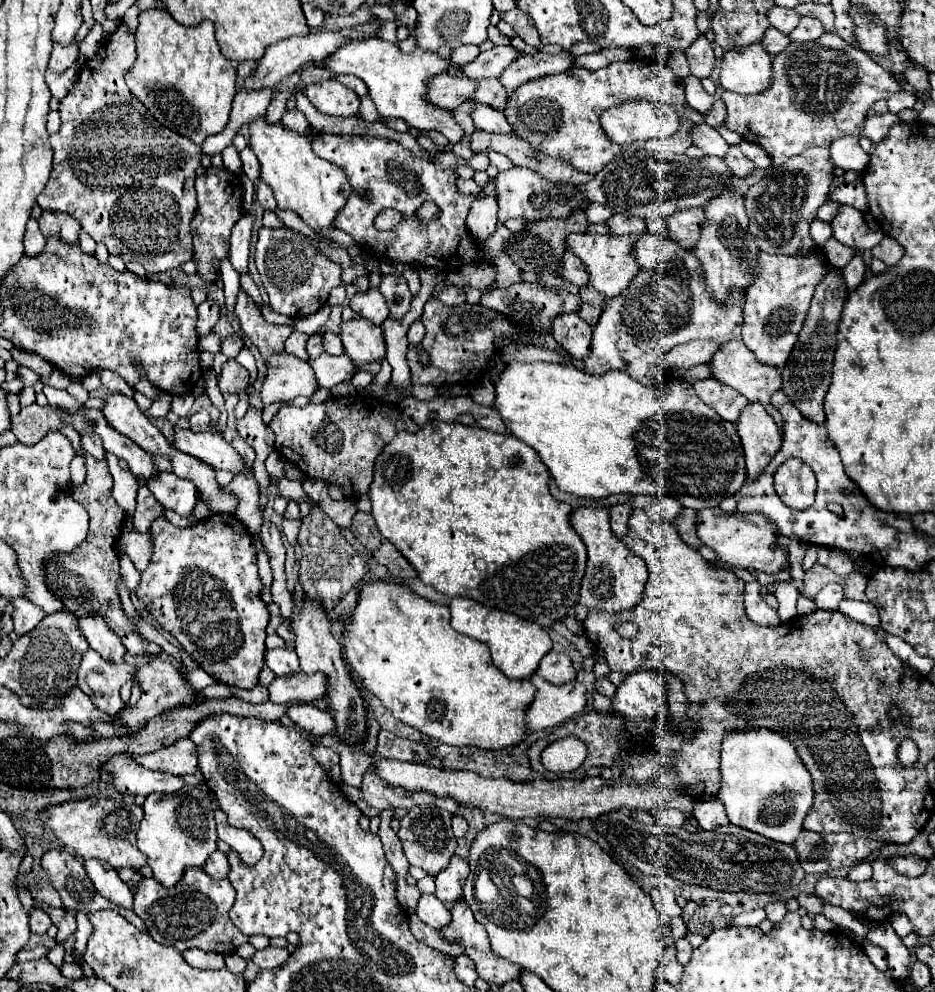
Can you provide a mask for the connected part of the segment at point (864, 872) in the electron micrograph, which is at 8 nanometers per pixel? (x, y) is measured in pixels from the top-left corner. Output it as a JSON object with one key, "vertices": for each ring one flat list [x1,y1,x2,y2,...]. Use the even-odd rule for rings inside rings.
{"vertices":[[860,863,860,865,854,865,850,871,848,871,848,875,846,875,846,879,848,881,866,881,866,879,870,879,870,875,872,875,872,867,870,867,870,863]]}

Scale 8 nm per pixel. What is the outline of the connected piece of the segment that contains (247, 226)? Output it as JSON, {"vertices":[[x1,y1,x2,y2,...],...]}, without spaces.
{"vertices":[[246,213,240,223,232,229,230,237,230,253,228,259,232,267,242,275,248,271,248,255,250,255,250,231,252,231,252,217]]}

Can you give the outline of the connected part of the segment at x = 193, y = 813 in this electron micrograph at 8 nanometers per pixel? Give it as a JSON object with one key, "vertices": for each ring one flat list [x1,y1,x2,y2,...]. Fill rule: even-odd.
{"vertices":[[200,781,200,785,192,787,192,791,182,791,176,795,162,795,150,793,142,805,144,809,144,819,138,829,138,849,148,857,148,865,154,871,154,877,164,885,172,887,180,881,182,873,186,867,202,867,204,861,212,851,216,851,216,821,214,821,214,809,212,809,212,799,210,799,210,787,206,781]]}

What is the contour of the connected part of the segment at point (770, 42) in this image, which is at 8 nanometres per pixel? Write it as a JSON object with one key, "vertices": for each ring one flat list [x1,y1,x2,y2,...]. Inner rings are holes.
{"vertices":[[768,27,760,43,762,43,762,47,764,47,764,51,766,51,768,55,776,55,776,53,780,53,784,47,788,47,790,39,788,39,788,35,776,31,774,27]]}

